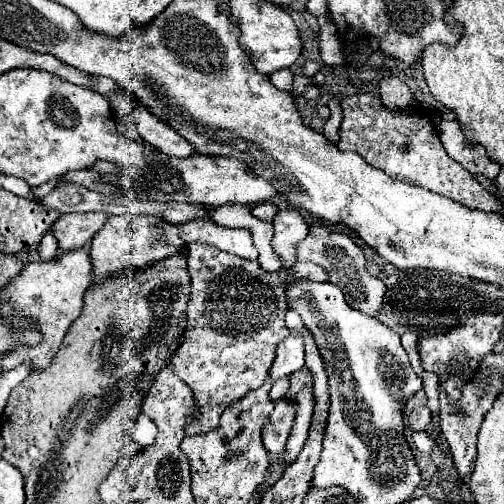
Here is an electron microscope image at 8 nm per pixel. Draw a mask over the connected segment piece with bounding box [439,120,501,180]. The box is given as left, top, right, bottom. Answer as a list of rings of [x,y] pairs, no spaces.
[[[441,120],[439,122],[439,140],[445,148],[445,152],[459,162],[467,172],[473,176],[485,176],[487,180],[495,180],[501,166],[495,164],[479,144],[471,144],[469,140],[463,140],[463,132],[455,120]]]

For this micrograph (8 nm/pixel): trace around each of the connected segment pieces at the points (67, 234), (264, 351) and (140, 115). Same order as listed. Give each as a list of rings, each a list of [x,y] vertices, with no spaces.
[[[85,212],[85,214],[61,214],[61,218],[51,226],[51,234],[57,238],[59,250],[69,252],[81,248],[89,242],[99,228],[103,228],[107,214]]]
[[[189,244],[189,274],[191,298],[187,304],[187,322],[195,324],[185,330],[185,340],[169,360],[169,366],[195,396],[199,412],[191,422],[185,424],[185,436],[197,436],[215,430],[223,410],[229,404],[263,386],[275,358],[275,348],[283,338],[289,336],[289,330],[285,326],[287,302],[283,296],[283,276],[279,276],[279,272],[265,272],[259,268],[259,264],[239,260],[239,256],[219,252],[217,248],[209,248],[205,244]]]
[[[137,106],[131,112],[131,120],[137,126],[139,136],[147,144],[157,148],[161,154],[175,156],[175,158],[187,158],[193,154],[191,144],[187,144],[187,140],[183,140],[171,126],[163,124],[157,116],[151,116],[151,112],[147,112],[147,108]]]

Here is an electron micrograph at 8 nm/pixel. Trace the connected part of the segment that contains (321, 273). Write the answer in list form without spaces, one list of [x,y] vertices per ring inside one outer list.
[[[301,262],[301,264],[295,264],[295,274],[297,274],[297,276],[307,276],[307,278],[319,280],[319,282],[327,282],[327,280],[329,280],[327,272],[325,272],[321,266],[313,264],[313,262]]]

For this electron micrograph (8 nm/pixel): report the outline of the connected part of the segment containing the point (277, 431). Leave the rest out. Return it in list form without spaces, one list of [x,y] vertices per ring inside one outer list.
[[[277,400],[273,412],[269,414],[267,424],[263,426],[263,434],[261,434],[263,446],[271,458],[281,458],[285,450],[285,442],[293,426],[293,420],[295,420],[295,404]]]

